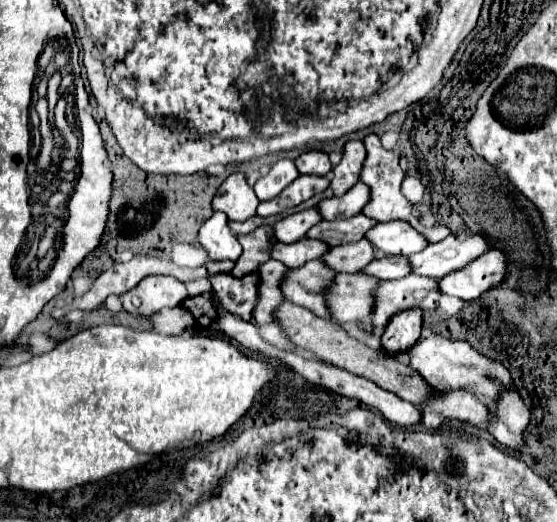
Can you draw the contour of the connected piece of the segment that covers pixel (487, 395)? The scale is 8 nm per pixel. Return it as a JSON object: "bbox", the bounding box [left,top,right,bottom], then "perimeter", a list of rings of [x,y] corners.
{"bbox":[405,334,513,402],"perimeter":[[[427,334],[419,342],[415,342],[411,350],[407,350],[405,354],[409,356],[409,366],[435,390],[461,388],[473,392],[485,402],[495,402],[501,386],[513,386],[511,374],[503,364],[485,358],[483,354],[479,354],[467,342],[461,340],[449,340],[439,334]]]}

